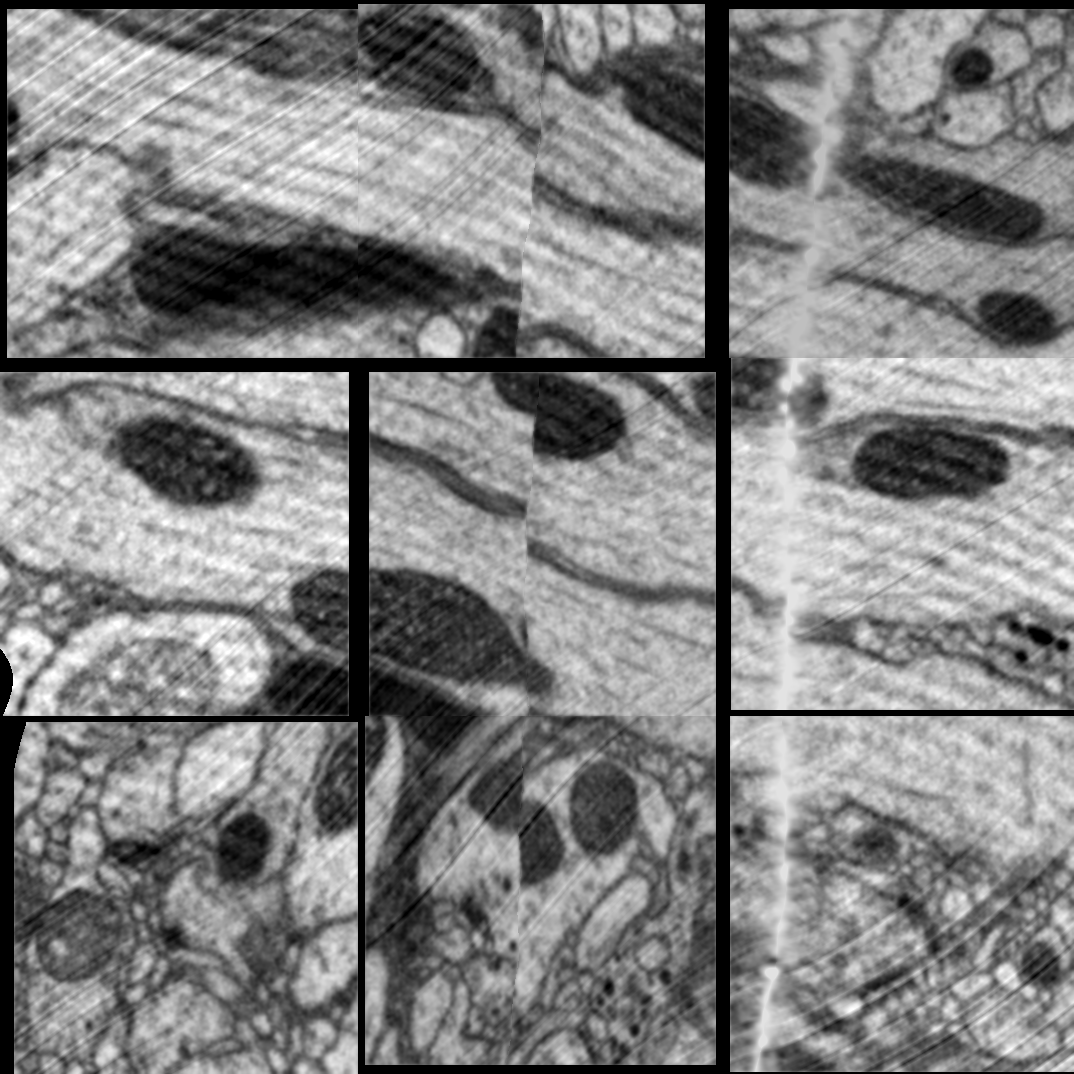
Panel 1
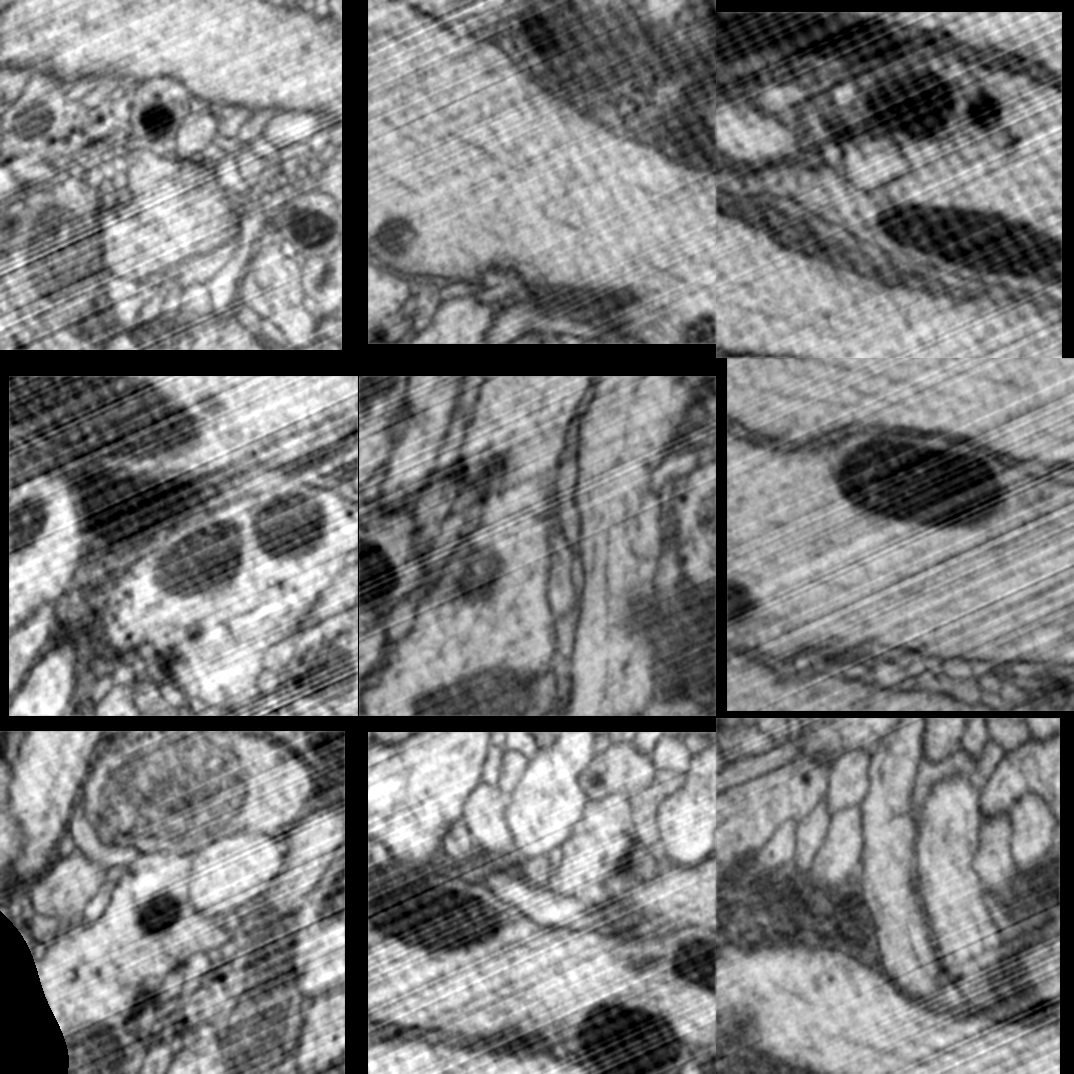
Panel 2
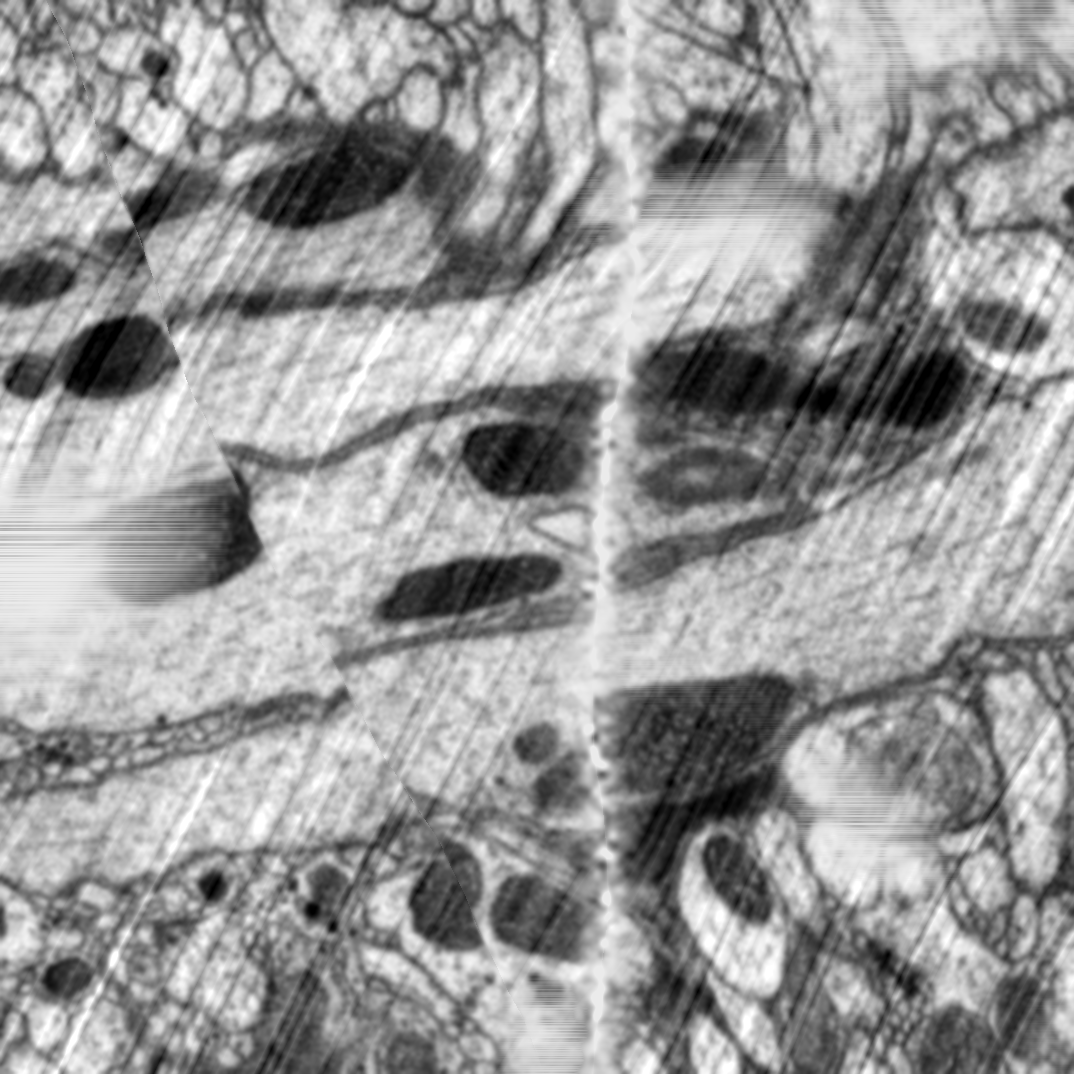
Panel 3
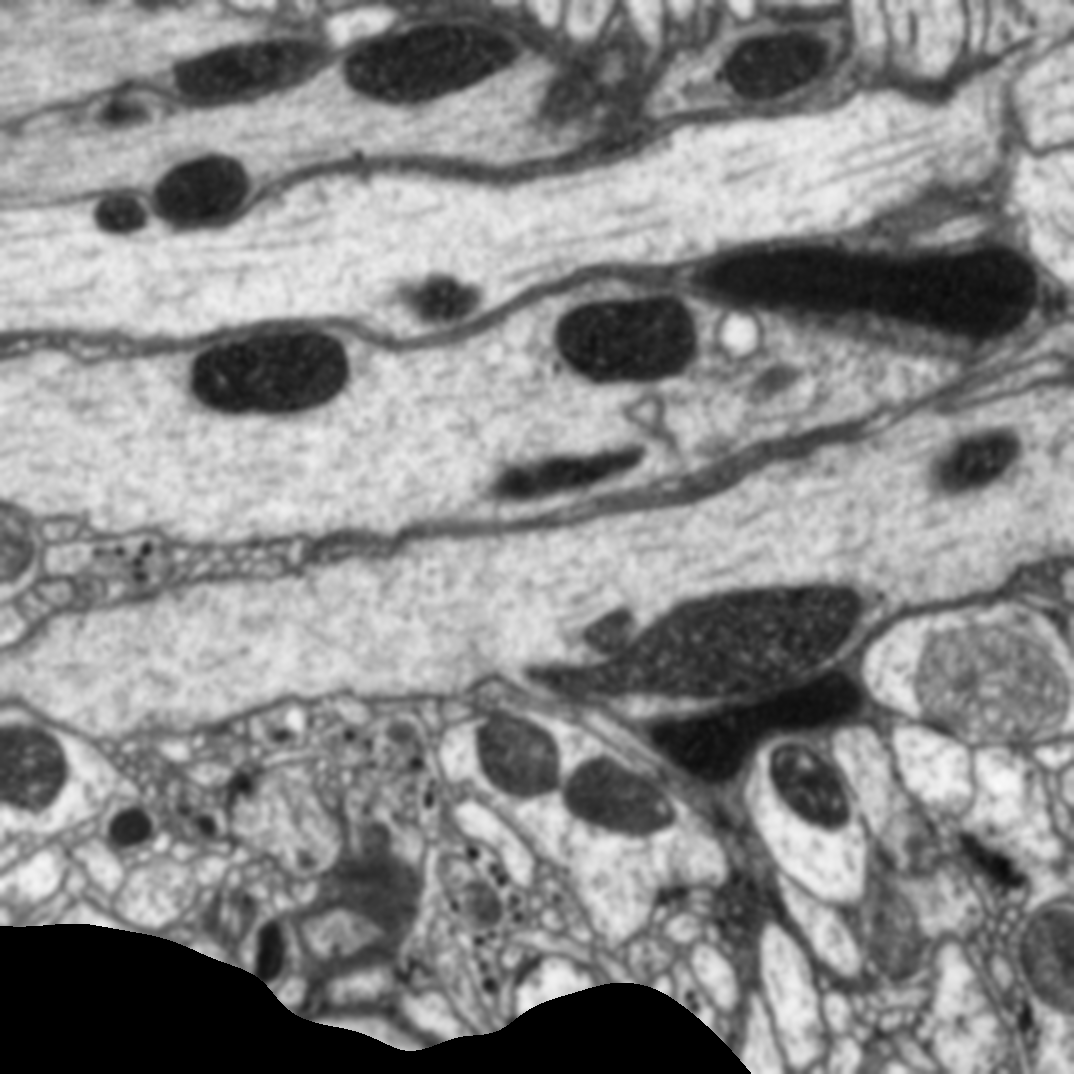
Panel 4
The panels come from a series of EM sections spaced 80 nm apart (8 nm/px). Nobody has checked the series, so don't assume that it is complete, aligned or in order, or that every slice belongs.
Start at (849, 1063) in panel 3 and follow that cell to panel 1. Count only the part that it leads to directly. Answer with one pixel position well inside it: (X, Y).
(173, 1024)

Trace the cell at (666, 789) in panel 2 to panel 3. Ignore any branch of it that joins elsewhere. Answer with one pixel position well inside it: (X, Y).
(108, 87)

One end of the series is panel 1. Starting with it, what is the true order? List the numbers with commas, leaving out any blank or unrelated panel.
1, 4, 3, 2

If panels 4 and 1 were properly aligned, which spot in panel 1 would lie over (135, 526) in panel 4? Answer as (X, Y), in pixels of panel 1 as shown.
(1040, 614)

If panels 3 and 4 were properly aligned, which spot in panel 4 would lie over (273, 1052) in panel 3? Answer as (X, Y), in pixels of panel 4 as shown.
(341, 903)

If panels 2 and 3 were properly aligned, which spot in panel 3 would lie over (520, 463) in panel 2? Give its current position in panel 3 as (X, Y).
(945, 83)

